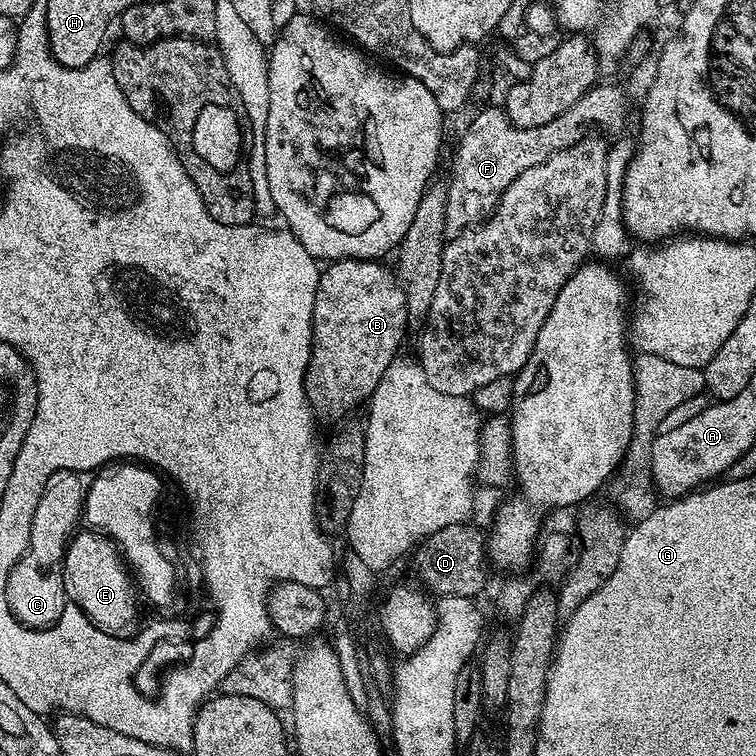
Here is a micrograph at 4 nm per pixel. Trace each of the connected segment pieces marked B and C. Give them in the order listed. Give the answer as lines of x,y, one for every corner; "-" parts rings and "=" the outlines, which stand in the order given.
379,259
374,260
333,260
321,271
318,290
314,298
314,314
312,315
312,353
308,363
308,373
304,379
304,389
308,395
308,400
312,403
312,411
321,421
336,420
340,422
349,415
351,408
356,408
365,403
371,397
372,391
378,386
382,374
386,374
386,366
390,366
392,360
397,359
400,342
404,338
404,331
410,327
408,319
408,307
406,306
406,294
402,290
399,280
396,278
395,271
388,268
=
48,470
42,494
33,503
33,517
22,529
18,555
8,567
4,578
4,607
8,608
8,616
12,616
12,624
16,628
24,628
24,632
56,632
60,624
64,624
64,614
60,608
66,602
63,588
64,551
76,527
76,519
81,519
84,500
92,484
93,473
86,470

